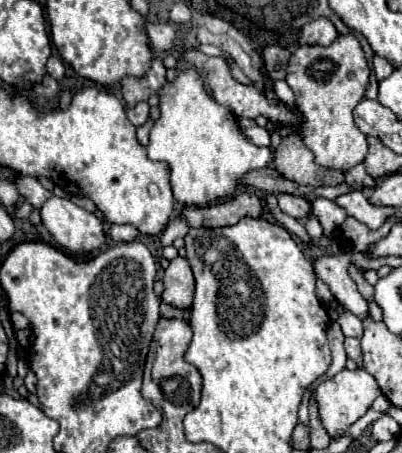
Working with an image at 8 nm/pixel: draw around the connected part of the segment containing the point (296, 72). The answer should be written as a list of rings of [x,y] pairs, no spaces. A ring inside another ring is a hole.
[[[351,32],[339,34],[329,46],[297,46],[291,54],[285,80],[295,92],[295,106],[301,114],[301,124],[299,128],[287,128],[287,132],[297,132],[303,138],[315,154],[317,164],[347,172],[367,156],[367,140],[355,124],[353,110],[365,98],[369,74],[371,70],[365,52]]]

